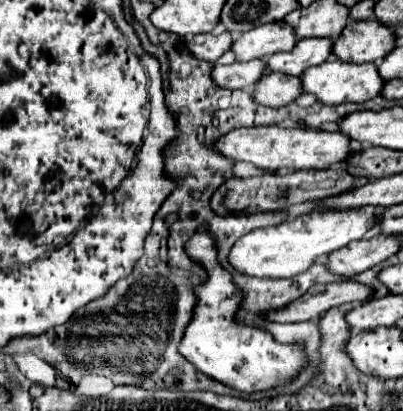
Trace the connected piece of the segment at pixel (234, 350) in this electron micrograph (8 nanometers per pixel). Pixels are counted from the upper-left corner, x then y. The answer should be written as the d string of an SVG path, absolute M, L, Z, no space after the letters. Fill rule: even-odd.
M200 225L200 229L190 237L190 241L186 243L186 253L190 261L194 261L206 271L206 281L202 283L202 287L198 285L194 287L194 297L196 297L194 317L190 319L186 329L186 333L202 333L202 335L184 333L178 345L178 353L186 361L190 361L200 373L240 393L258 393L258 391L268 391L268 389L292 383L294 377L310 363L310 359L306 357L304 345L278 343L268 331L246 323L238 323L236 317L244 301L244 293L234 283L232 275L220 265L216 241L208 225ZM218 287L226 287L226 289L218 291Z

